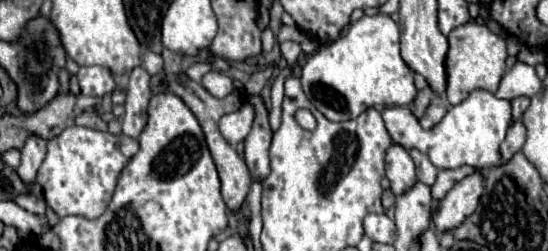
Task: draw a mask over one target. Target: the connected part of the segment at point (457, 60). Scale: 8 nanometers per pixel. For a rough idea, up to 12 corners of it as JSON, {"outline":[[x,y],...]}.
{"outline":[[468,21],[448,35],[446,97],[496,91],[506,41]]}

